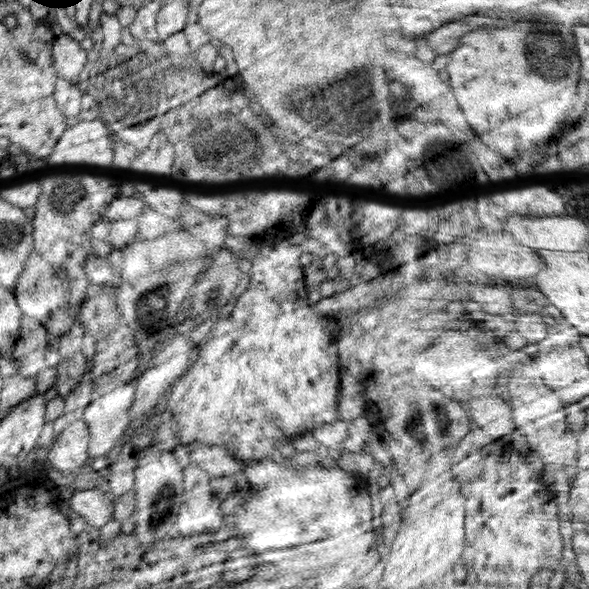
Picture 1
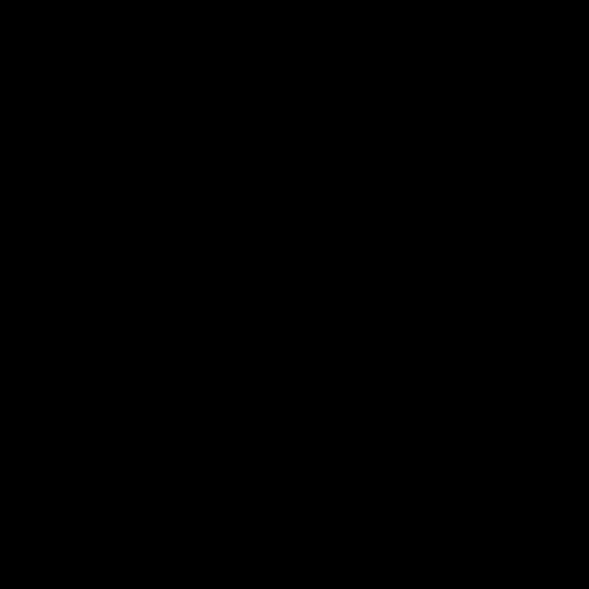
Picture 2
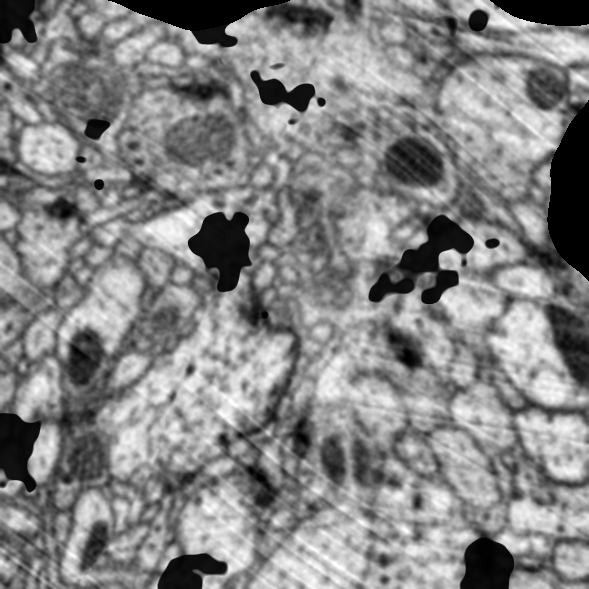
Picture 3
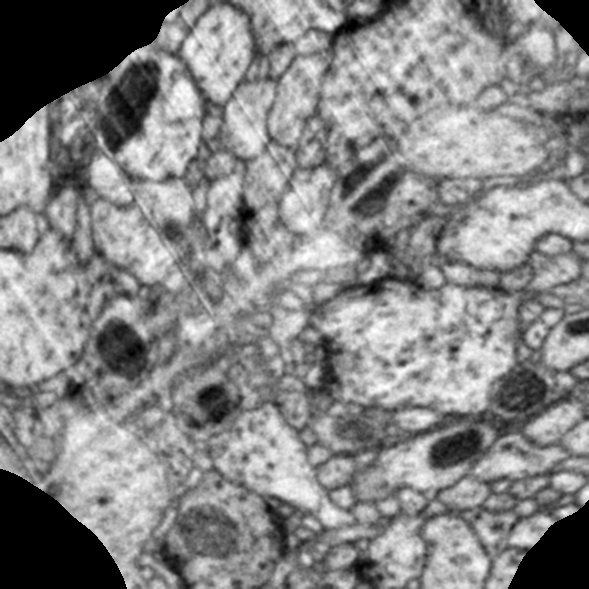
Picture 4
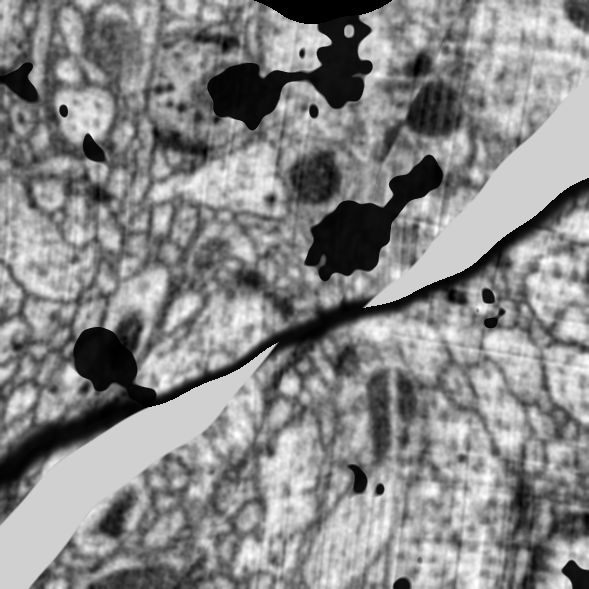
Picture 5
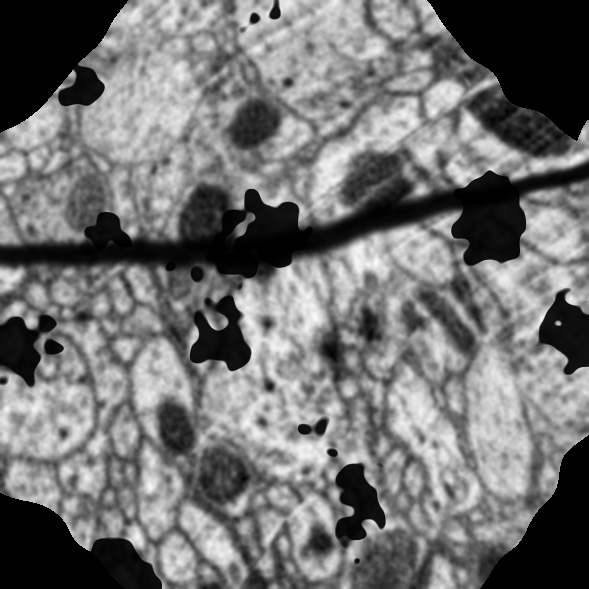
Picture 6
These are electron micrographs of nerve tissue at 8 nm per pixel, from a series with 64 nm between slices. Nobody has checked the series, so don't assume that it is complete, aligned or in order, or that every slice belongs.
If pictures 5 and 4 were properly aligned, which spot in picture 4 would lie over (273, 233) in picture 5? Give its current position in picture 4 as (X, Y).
(283, 394)

